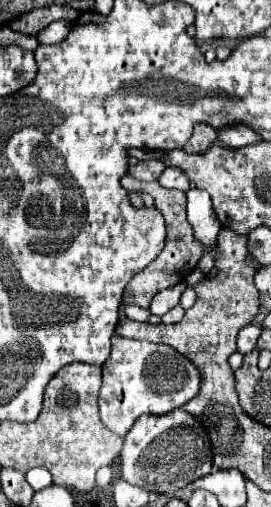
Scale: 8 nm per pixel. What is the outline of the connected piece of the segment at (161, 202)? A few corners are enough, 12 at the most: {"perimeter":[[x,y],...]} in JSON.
{"perimeter":[[140,182],[166,220],[166,246],[124,290],[148,308],[204,254],[186,220],[186,194]]}

